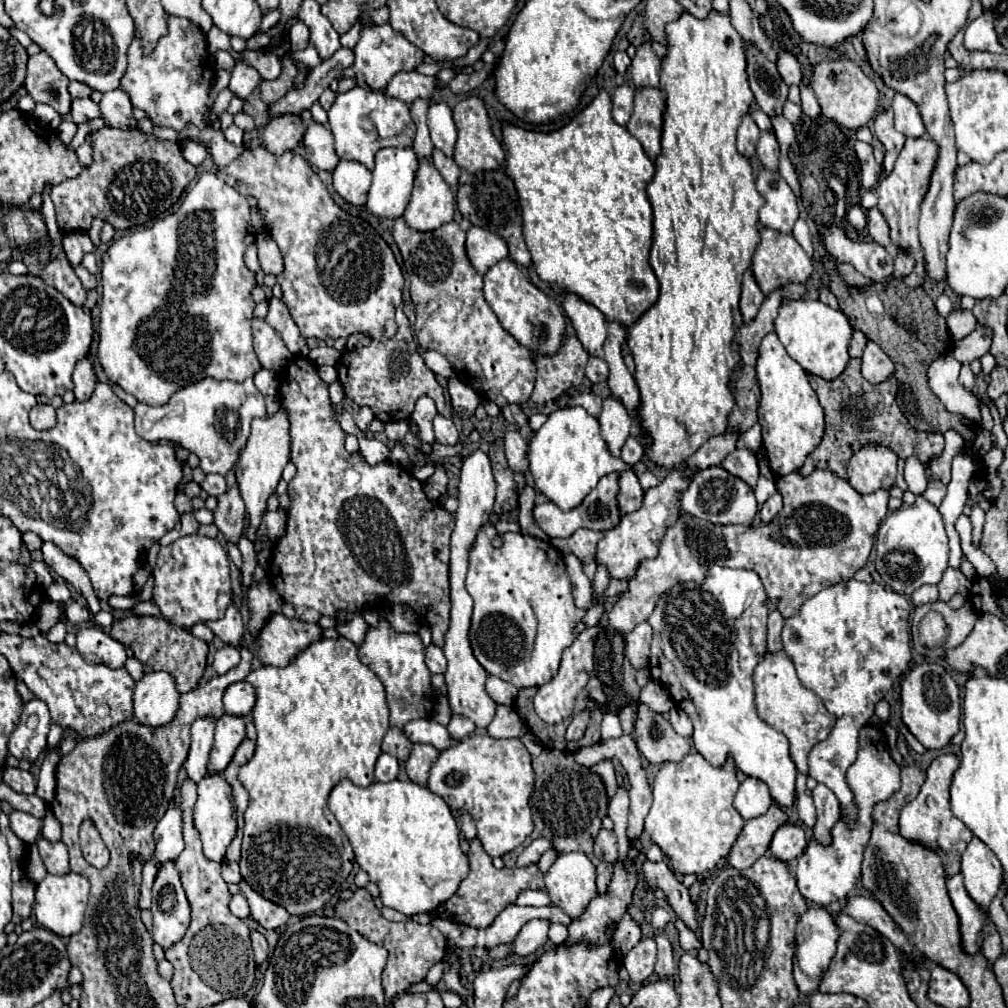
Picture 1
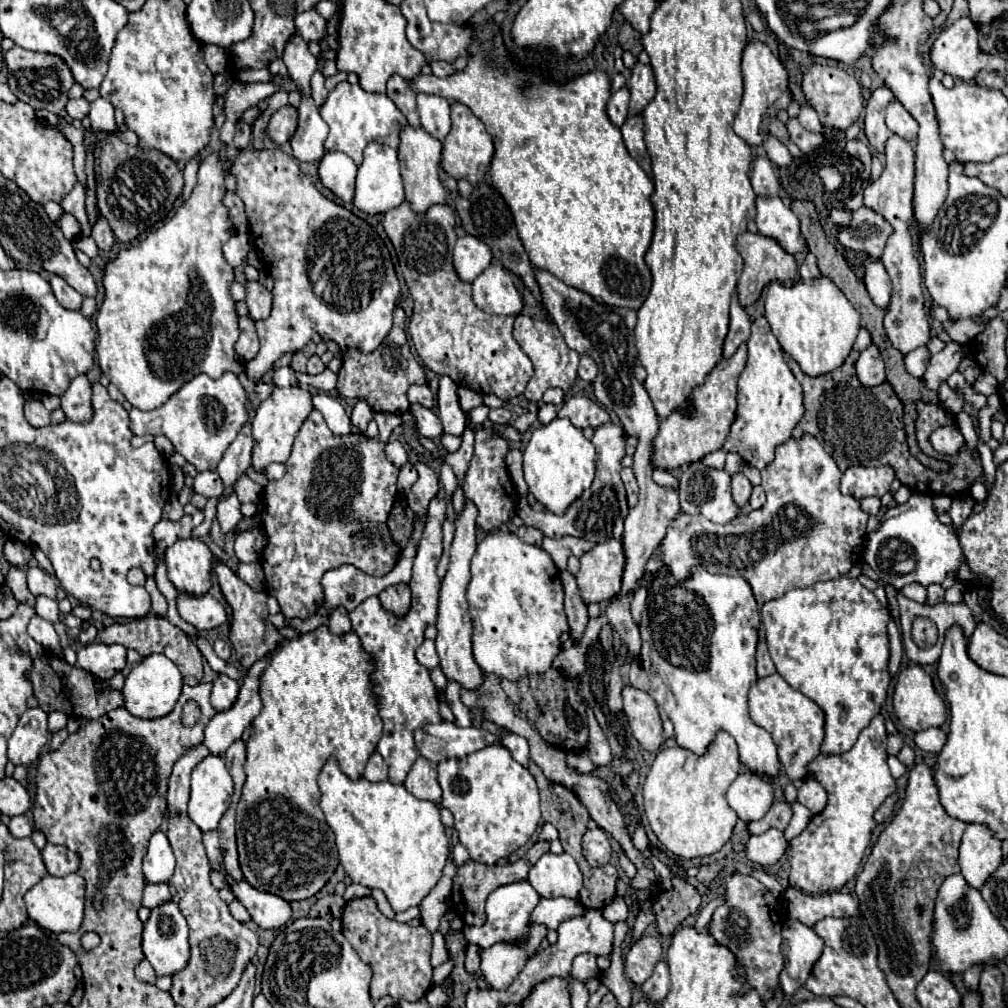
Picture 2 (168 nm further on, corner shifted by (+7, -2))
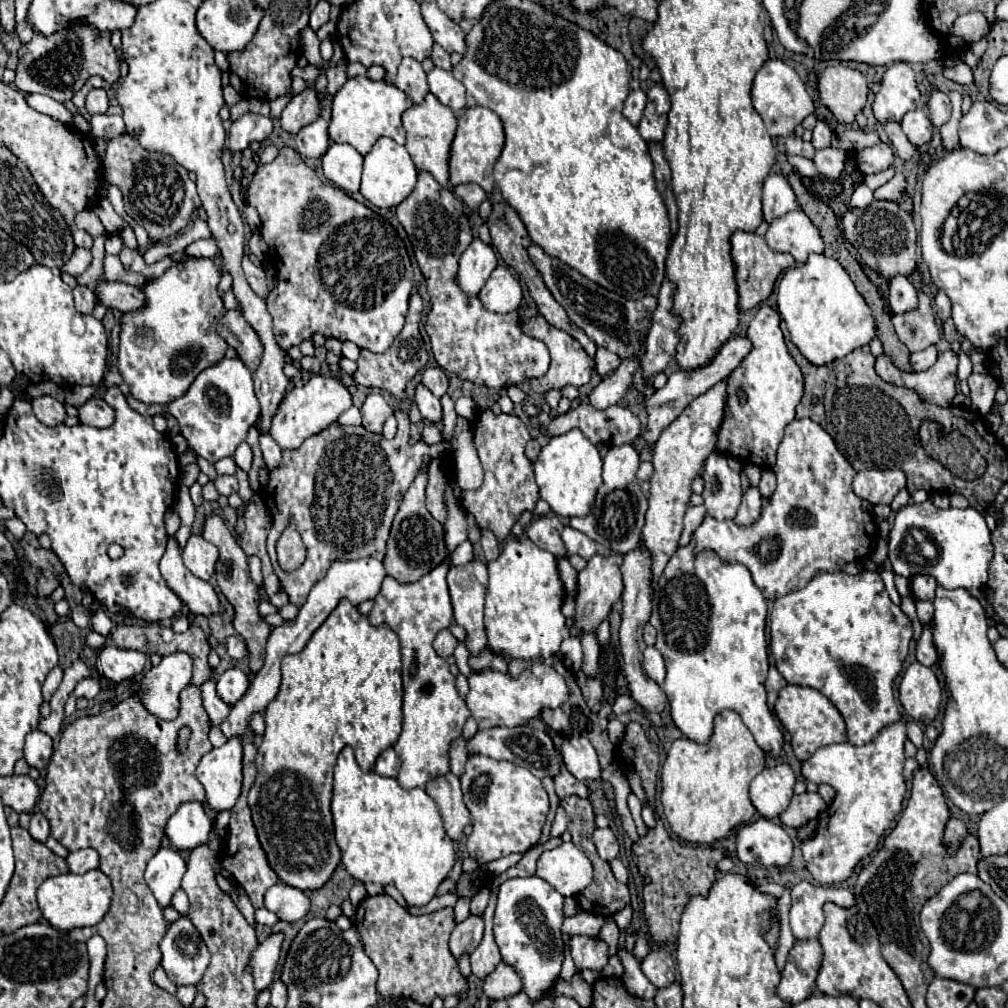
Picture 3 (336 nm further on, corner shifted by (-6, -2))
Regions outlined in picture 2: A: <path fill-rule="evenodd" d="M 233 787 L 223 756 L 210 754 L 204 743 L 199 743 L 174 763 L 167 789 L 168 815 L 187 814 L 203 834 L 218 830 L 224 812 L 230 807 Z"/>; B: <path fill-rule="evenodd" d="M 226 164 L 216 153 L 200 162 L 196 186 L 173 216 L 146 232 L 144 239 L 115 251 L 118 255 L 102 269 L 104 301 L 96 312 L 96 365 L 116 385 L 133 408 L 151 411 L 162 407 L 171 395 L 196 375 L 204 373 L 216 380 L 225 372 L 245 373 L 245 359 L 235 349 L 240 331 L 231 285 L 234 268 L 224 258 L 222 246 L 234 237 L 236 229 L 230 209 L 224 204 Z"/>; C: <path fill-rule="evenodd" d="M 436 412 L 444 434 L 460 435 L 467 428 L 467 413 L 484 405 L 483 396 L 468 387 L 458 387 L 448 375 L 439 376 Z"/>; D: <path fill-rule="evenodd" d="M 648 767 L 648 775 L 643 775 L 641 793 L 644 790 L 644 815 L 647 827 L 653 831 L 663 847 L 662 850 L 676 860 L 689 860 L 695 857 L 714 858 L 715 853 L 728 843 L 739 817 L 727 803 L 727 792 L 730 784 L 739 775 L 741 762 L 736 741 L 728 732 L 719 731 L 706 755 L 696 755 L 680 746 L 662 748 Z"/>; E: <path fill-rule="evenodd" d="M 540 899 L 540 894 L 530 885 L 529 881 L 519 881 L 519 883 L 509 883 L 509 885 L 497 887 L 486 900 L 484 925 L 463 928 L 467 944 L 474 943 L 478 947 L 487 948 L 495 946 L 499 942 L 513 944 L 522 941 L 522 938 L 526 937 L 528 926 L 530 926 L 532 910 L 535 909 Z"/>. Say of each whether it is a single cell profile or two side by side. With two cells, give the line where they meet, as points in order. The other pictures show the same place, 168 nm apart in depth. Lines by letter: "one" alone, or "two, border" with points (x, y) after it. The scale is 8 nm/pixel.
A: two, border (211, 754), (208, 754), (191, 771), (186, 813)
B: one
C: two, border (458, 387), (456, 391), (459, 406), (466, 413)
D: one
E: one

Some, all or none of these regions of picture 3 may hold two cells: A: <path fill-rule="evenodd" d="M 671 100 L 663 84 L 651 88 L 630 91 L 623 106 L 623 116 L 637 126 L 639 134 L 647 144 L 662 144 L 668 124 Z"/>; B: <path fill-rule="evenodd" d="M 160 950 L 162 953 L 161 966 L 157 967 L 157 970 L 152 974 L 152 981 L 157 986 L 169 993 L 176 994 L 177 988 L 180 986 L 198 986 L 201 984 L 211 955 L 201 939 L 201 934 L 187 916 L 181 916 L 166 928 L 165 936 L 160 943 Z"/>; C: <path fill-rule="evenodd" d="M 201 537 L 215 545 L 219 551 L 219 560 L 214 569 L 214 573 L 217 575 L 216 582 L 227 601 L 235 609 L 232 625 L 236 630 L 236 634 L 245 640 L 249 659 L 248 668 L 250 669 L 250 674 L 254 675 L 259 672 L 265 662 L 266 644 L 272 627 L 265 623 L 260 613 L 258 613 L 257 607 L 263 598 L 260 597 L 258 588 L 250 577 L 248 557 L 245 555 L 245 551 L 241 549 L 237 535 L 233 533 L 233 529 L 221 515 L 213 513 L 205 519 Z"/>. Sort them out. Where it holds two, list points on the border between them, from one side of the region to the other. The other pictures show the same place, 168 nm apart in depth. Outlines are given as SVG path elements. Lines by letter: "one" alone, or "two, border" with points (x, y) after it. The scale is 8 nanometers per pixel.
A: two, border (647, 89), (645, 92), (647, 100), (643, 113), (639, 122), (635, 125)
B: two, border (160, 966), (166, 976), (177, 987)
C: one

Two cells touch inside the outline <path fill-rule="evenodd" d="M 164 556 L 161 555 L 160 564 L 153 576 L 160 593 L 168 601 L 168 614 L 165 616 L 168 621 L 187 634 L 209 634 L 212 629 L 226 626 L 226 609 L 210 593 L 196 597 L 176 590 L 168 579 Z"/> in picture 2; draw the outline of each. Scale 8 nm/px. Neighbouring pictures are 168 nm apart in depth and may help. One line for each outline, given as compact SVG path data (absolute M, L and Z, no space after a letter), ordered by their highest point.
M161 555L160 564L157 565L157 571L153 574L154 579L156 579L156 584L158 585L158 589L160 593L165 597L166 601L168 601L167 605L167 613L166 618L170 623L176 625L176 627L185 630L187 634L197 634L197 630L195 627L189 625L180 617L177 610L177 595L179 592L176 590L176 587L172 585L171 581L169 581L167 576L166 564L164 564L164 556Z
M179 593L177 610L186 623L204 634L209 634L212 629L226 626L228 619L224 606L210 593L201 597Z

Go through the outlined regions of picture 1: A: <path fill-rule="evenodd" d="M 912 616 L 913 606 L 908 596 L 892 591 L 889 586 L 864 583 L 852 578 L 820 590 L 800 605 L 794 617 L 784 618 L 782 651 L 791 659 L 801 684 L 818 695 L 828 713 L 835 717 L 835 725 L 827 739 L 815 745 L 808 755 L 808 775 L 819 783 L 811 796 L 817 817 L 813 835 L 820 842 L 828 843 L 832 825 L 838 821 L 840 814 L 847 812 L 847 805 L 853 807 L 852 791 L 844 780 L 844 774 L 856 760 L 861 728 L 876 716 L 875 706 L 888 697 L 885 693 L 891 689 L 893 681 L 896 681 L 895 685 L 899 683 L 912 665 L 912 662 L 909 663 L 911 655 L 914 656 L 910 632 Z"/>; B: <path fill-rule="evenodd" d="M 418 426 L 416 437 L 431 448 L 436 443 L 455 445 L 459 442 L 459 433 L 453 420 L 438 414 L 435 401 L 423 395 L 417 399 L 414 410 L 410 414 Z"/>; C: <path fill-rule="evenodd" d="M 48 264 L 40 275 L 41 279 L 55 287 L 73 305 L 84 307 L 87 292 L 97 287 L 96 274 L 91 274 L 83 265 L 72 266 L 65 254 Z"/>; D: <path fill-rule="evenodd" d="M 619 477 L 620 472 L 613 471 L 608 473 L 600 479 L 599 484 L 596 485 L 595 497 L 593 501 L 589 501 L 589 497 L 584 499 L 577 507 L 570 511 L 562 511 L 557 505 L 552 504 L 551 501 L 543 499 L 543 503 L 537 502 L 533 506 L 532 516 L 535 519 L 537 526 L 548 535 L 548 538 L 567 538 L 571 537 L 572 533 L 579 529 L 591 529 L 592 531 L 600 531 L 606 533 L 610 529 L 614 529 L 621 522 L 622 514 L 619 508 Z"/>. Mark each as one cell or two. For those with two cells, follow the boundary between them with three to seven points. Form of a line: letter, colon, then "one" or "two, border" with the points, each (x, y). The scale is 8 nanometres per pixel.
A: two, border (819, 784), (824, 784), (836, 796), (840, 807), (844, 811)
B: two, border (438, 414), (431, 421), (436, 442)
C: two, border (73, 266), (72, 270), (86, 292)
D: one

